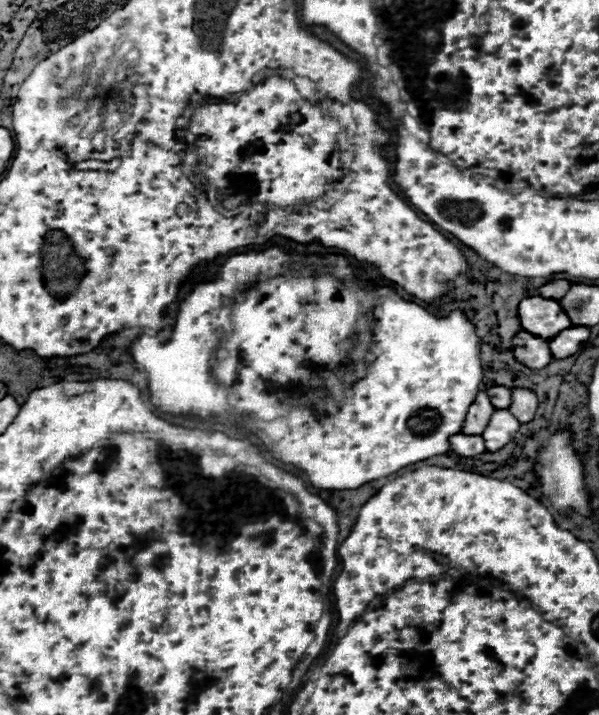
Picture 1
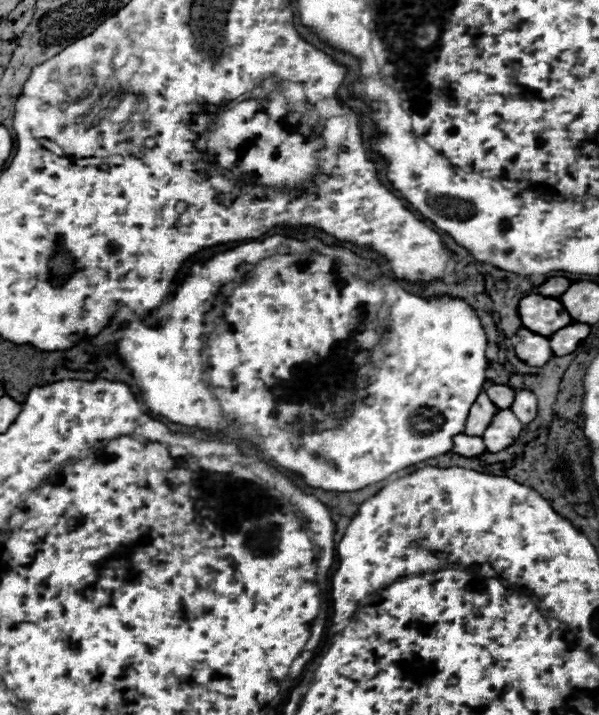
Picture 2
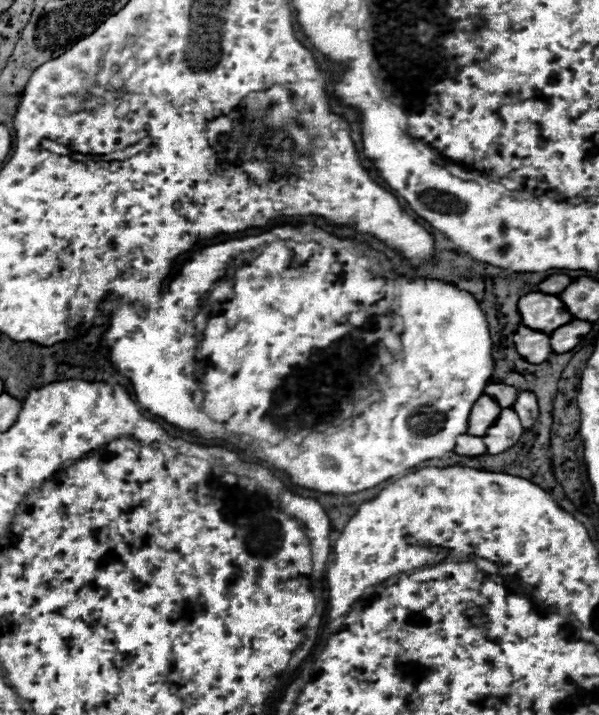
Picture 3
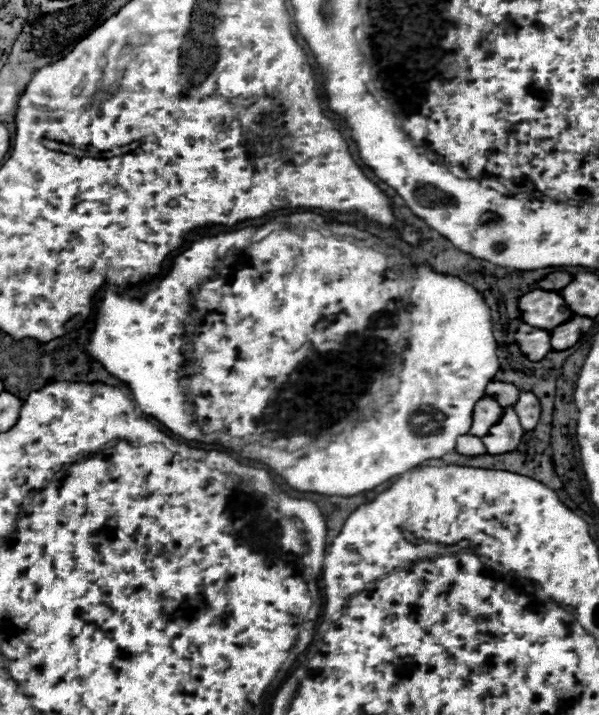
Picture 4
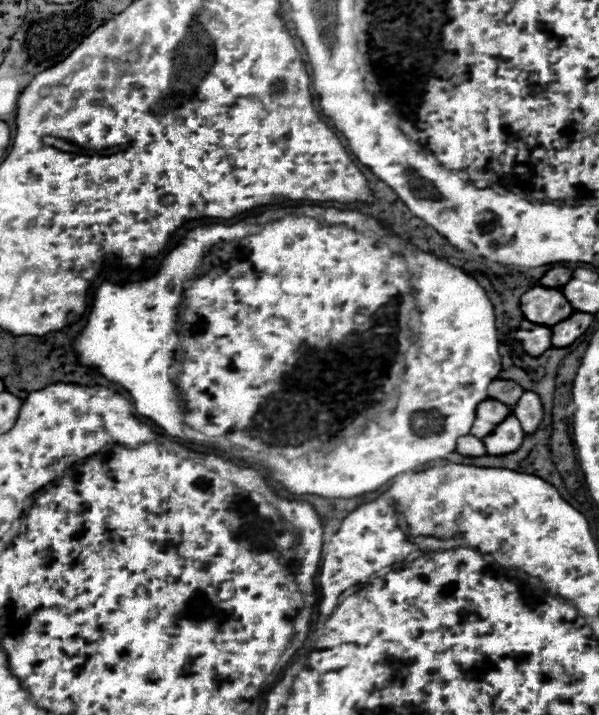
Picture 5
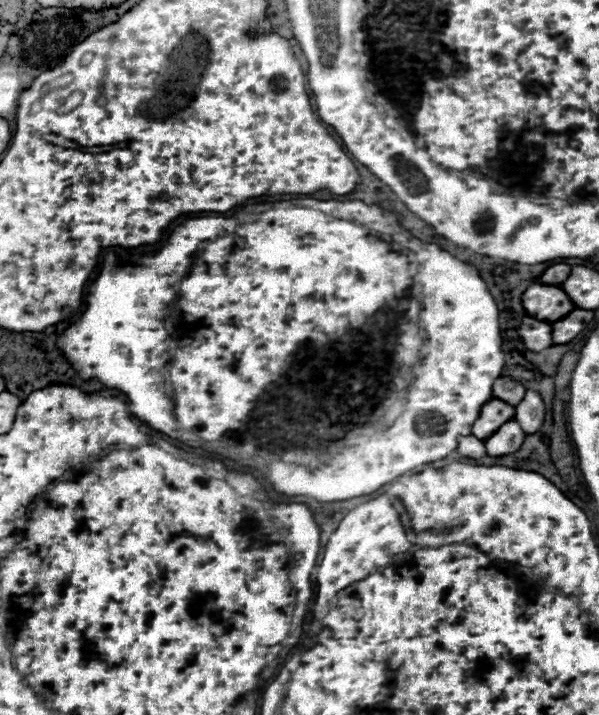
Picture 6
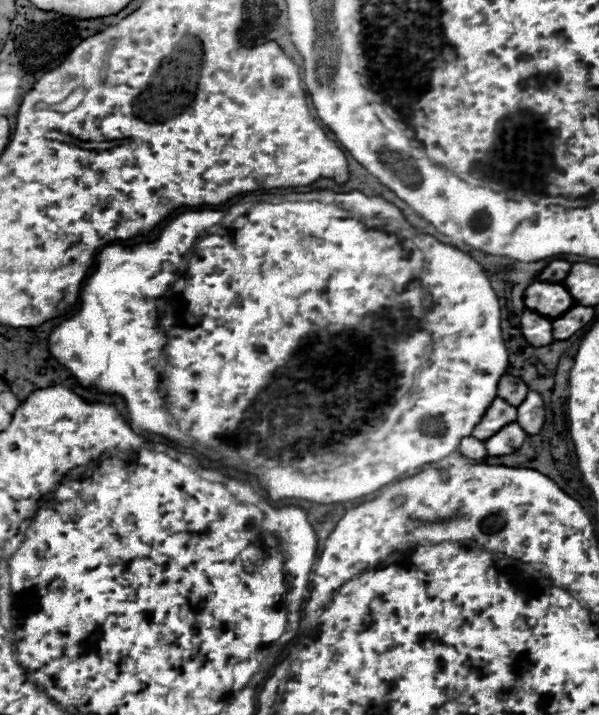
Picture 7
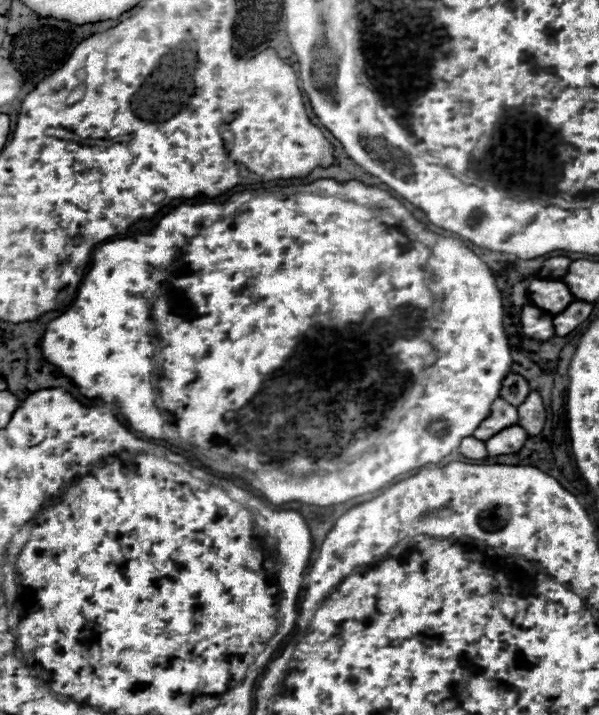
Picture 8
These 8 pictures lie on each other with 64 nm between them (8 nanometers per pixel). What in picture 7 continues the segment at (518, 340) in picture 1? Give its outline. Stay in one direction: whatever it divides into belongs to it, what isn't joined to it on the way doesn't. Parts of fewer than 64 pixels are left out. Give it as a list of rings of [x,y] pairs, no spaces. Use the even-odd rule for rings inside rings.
[[[524,310],[520,326],[522,326],[522,336],[534,348],[548,346],[554,342],[552,340],[552,320],[546,316],[538,316],[536,312]]]

